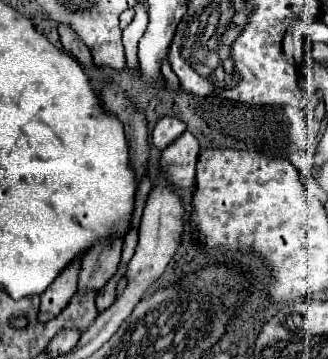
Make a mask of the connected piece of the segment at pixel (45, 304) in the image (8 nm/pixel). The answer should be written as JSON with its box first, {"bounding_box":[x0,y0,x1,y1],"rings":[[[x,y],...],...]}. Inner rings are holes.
{"bounding_box":[40,262,80,322],"rings":[[[72,262],[58,278],[56,282],[40,296],[40,322],[48,322],[52,318],[56,318],[70,302],[70,296],[74,296],[76,292],[76,284],[78,284],[78,272],[80,272],[80,262]]]}

